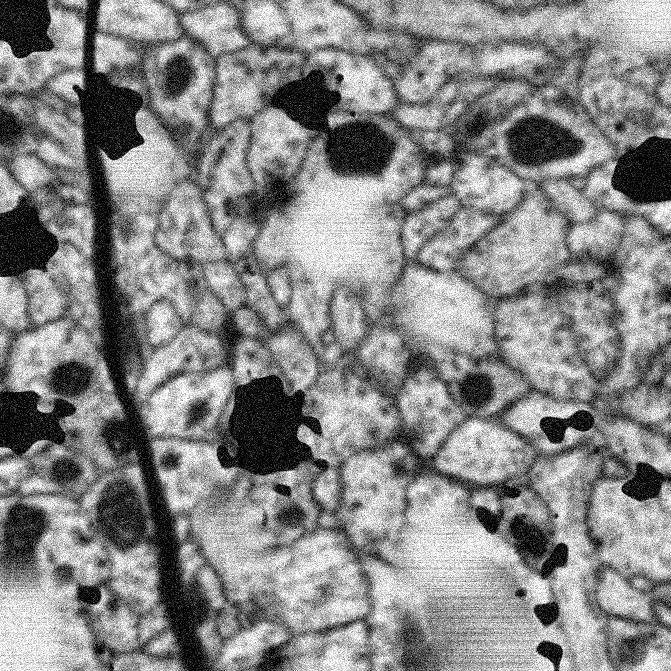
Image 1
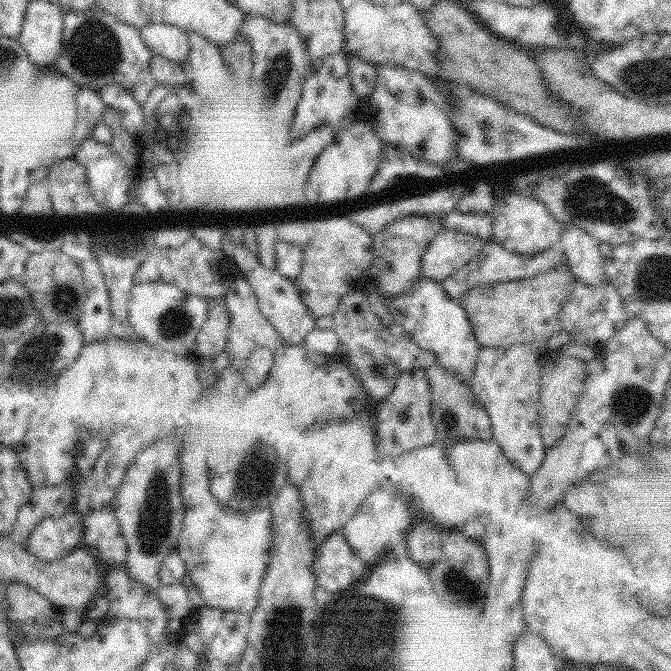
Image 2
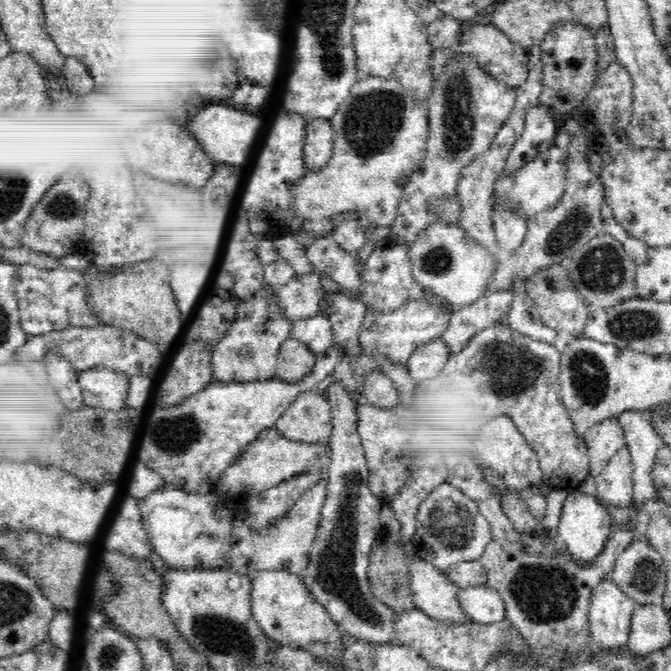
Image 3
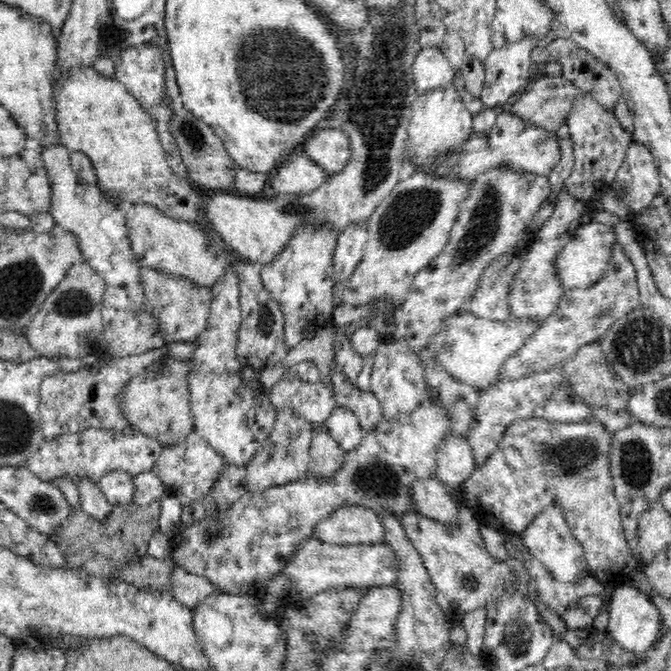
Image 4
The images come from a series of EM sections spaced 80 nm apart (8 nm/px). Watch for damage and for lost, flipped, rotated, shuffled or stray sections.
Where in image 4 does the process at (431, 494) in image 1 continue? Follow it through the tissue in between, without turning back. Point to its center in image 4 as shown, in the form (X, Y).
(302, 176)

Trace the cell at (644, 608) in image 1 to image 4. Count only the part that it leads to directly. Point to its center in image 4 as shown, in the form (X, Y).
(142, 68)

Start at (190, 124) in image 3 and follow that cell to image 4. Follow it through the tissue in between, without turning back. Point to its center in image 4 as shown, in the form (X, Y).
(256, 232)

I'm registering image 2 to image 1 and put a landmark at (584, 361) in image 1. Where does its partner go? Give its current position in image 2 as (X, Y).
(538, 433)

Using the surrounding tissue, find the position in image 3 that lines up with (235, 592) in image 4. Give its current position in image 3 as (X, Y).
(195, 490)

